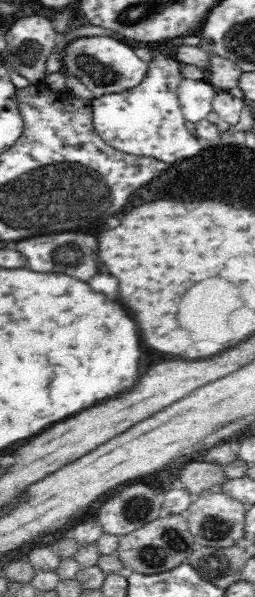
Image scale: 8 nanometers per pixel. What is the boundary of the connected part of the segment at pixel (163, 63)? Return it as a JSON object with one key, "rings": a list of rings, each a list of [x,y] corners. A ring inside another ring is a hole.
{"rings":[[[160,43],[148,46],[152,58],[147,62],[144,80],[134,88],[103,95],[92,101],[92,117],[97,134],[109,146],[127,154],[153,157],[173,164],[181,158],[199,154],[203,143],[185,127],[185,117],[178,101],[178,87],[184,80],[181,63]]]}

